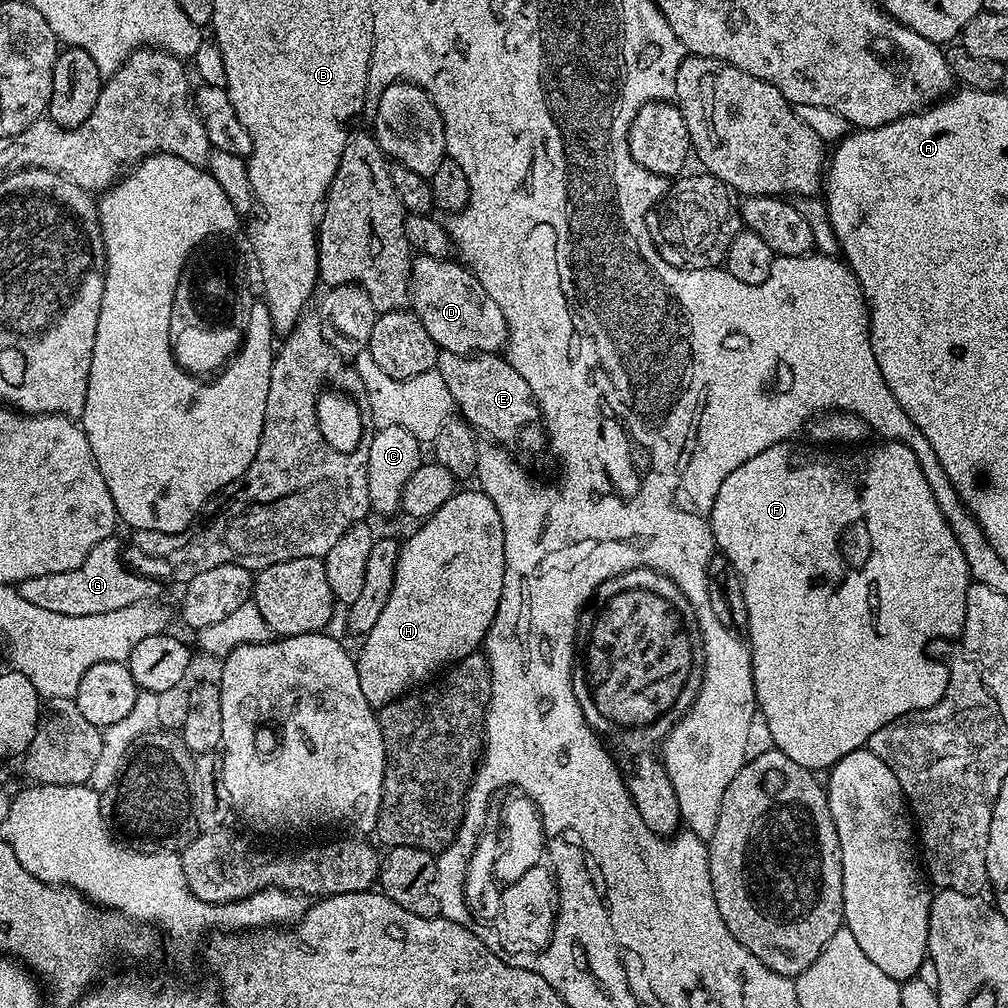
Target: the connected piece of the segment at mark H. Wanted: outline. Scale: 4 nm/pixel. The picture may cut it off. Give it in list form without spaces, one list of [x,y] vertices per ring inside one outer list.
[[[457,490],[433,516],[429,516],[417,528],[420,529],[408,541],[405,539],[400,545],[396,573],[394,574],[394,586],[390,590],[390,598],[386,598],[386,606],[382,609],[382,614],[378,614],[378,622],[374,622],[374,630],[370,630],[367,636],[363,637],[361,644],[364,645],[360,648],[360,656],[358,652],[355,657],[358,683],[362,686],[362,694],[366,697],[366,702],[370,702],[370,706],[374,710],[384,708],[399,696],[408,695],[409,692],[421,687],[425,682],[431,681],[441,670],[447,669],[458,660],[465,660],[471,652],[477,651],[483,645],[484,635],[488,633],[494,622],[494,614],[498,610],[498,602],[502,598],[502,586],[504,585],[502,514],[498,514],[498,506],[494,506],[494,502],[490,502],[490,498],[485,492]]]

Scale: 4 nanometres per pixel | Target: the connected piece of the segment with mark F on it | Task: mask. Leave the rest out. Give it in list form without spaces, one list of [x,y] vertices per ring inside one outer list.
[[[896,440],[876,443],[880,444],[869,443],[864,446],[869,448],[844,450],[841,456],[831,456],[828,450],[815,452],[812,448],[795,448],[792,442],[774,442],[762,450],[762,454],[749,456],[738,470],[734,470],[734,474],[729,474],[714,498],[712,539],[715,547],[734,566],[746,598],[746,643],[752,654],[756,707],[770,725],[776,749],[786,754],[786,758],[794,758],[794,762],[803,768],[831,769],[833,764],[846,758],[846,754],[865,747],[868,739],[882,730],[882,726],[907,712],[926,710],[939,702],[946,694],[948,664],[927,660],[924,647],[931,640],[952,640],[955,636],[957,639],[964,630],[966,594],[970,583],[966,554],[962,554],[954,530],[950,530],[942,510],[938,510],[934,490],[930,490],[930,482],[926,482],[926,474],[922,474],[914,450]]]

